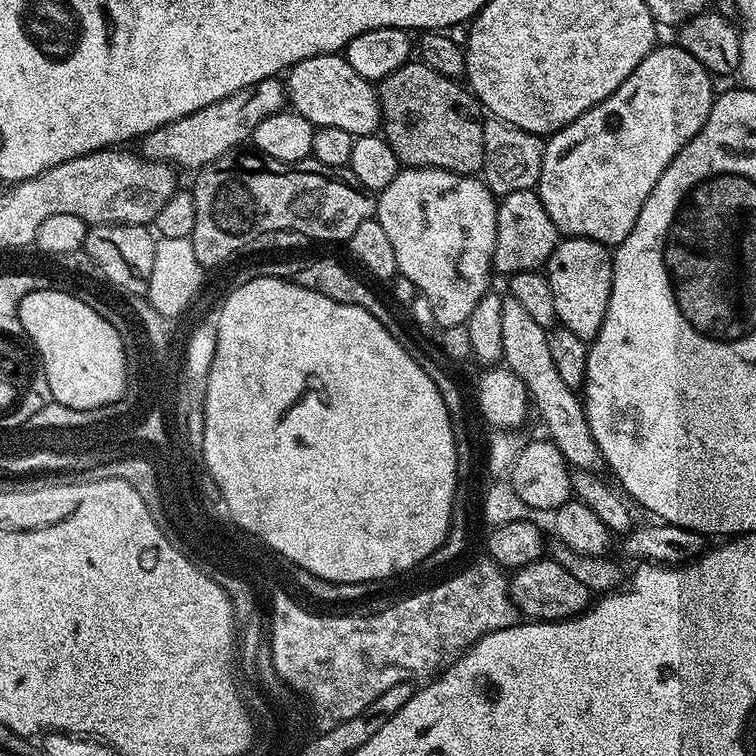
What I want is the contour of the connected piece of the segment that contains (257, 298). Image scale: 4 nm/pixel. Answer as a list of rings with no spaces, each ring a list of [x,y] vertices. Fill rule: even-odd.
[[[256,274],[253,275],[253,282],[248,288],[238,289],[236,296],[223,297],[220,317],[215,317],[214,320],[217,330],[216,368],[210,375],[212,389],[210,389],[210,410],[206,420],[205,439],[207,462],[212,464],[212,472],[216,479],[220,480],[222,492],[228,496],[228,504],[233,504],[236,511],[236,520],[246,522],[247,528],[252,528],[252,532],[260,532],[260,536],[264,536],[264,540],[268,540],[271,544],[276,544],[276,549],[280,552],[288,552],[288,556],[300,560],[300,564],[308,564],[308,568],[312,568],[312,572],[324,572],[324,576],[336,576],[336,583],[339,586],[364,586],[367,580],[384,580],[387,576],[396,576],[399,572],[408,572],[412,567],[420,566],[428,555],[434,554],[442,546],[443,540],[447,538],[448,527],[451,524],[451,499],[454,498],[455,488],[458,485],[456,478],[456,439],[452,429],[452,415],[449,414],[446,402],[442,398],[438,386],[434,386],[430,374],[426,374],[426,370],[422,370],[422,366],[418,366],[415,355],[411,351],[408,353],[403,348],[405,345],[394,339],[386,330],[386,326],[382,326],[382,322],[378,322],[378,318],[374,318],[374,314],[370,314],[353,304],[334,302],[314,290],[304,288],[291,279],[288,280],[279,280],[276,276]]]

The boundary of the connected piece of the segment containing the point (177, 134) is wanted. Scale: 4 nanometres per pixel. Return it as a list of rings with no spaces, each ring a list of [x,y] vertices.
[[[271,76],[257,84],[246,86],[218,102],[210,102],[210,106],[202,106],[202,110],[194,110],[194,114],[186,114],[158,130],[139,137],[138,152],[146,160],[158,160],[180,170],[199,170],[222,154],[239,149],[243,145],[240,143],[251,137],[258,122],[285,111],[285,108],[285,81]]]

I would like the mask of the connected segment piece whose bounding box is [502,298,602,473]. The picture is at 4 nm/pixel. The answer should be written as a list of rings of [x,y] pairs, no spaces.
[[[505,298],[502,302],[502,360],[525,384],[534,412],[544,423],[547,439],[567,458],[573,469],[599,473],[602,457],[590,434],[588,419],[584,413],[584,401],[558,375],[554,358],[550,358],[550,342],[545,328],[538,326],[530,313],[519,302]]]

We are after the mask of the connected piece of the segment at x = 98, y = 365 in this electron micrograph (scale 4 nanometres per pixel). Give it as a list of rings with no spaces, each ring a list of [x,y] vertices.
[[[37,288],[20,299],[20,323],[32,338],[44,363],[43,383],[52,391],[51,399],[74,410],[94,410],[118,402],[127,389],[127,358],[118,330],[86,301],[72,300],[71,291],[59,288]]]

